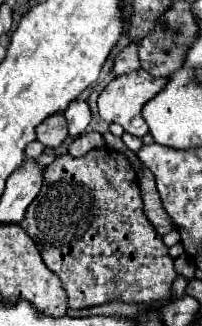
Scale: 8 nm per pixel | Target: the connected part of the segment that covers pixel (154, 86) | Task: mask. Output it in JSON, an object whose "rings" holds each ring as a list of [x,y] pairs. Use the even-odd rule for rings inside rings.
{"rings":[[[133,71],[133,73],[129,73],[129,75],[115,77],[115,79],[103,89],[103,93],[99,95],[97,105],[99,105],[99,115],[101,115],[101,119],[107,121],[107,123],[119,123],[119,125],[121,125],[127,133],[131,133],[131,135],[137,135],[137,137],[147,135],[149,131],[147,131],[145,119],[141,117],[141,107],[143,107],[149,99],[153,99],[153,97],[165,87],[165,83],[167,83],[165,77],[157,79],[157,77],[151,77],[151,75],[145,73],[145,71]]]}

